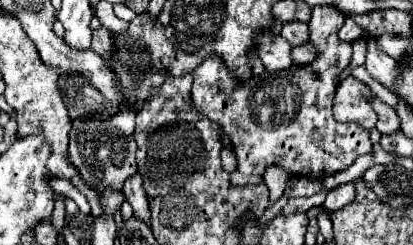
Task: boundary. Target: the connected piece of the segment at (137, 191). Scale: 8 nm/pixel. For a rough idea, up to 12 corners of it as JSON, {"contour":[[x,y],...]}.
{"contour":[[135,173],[123,183],[123,195],[135,215],[149,223],[149,203]]}

